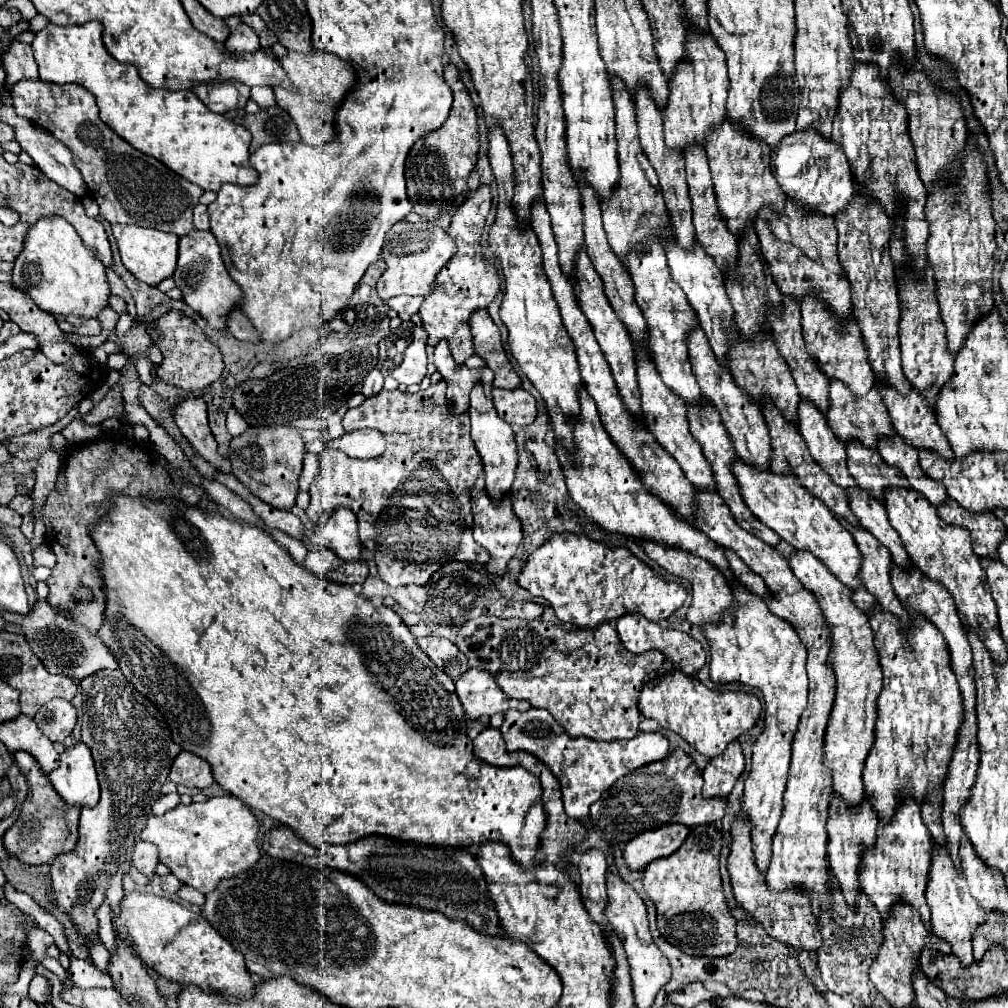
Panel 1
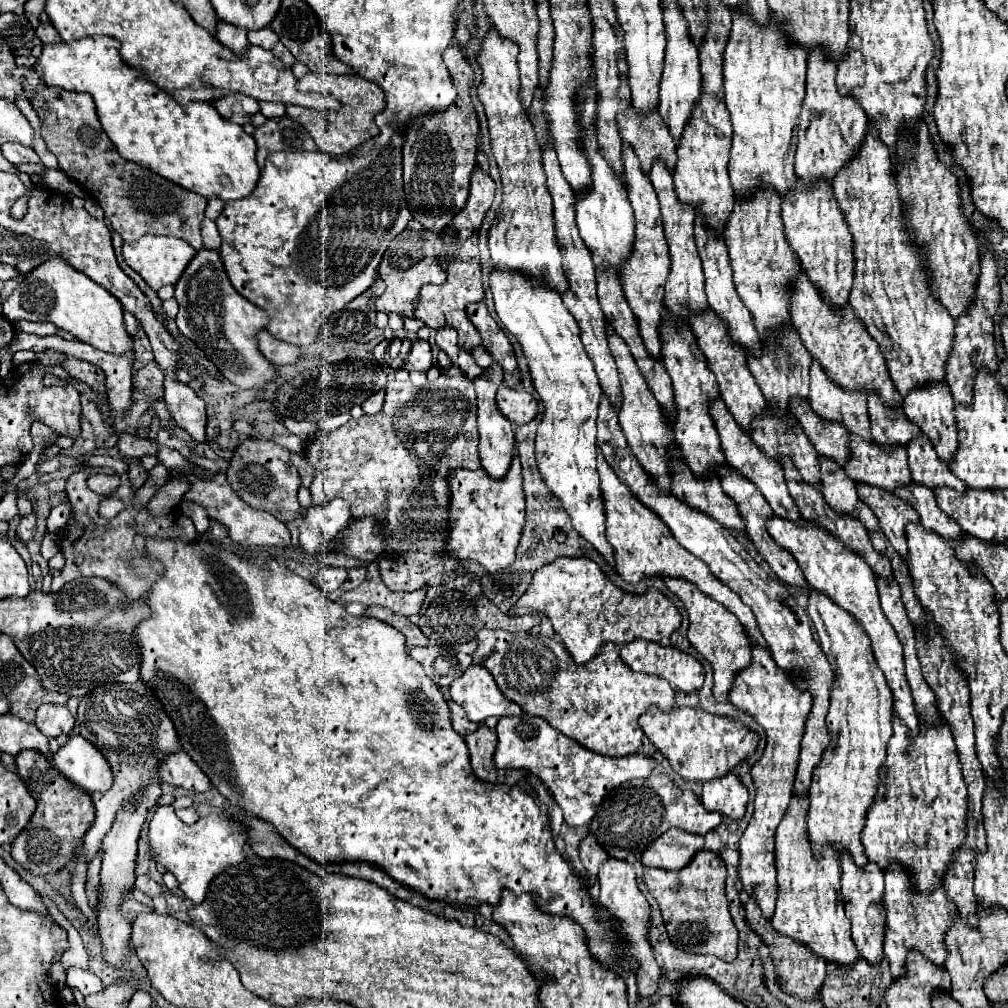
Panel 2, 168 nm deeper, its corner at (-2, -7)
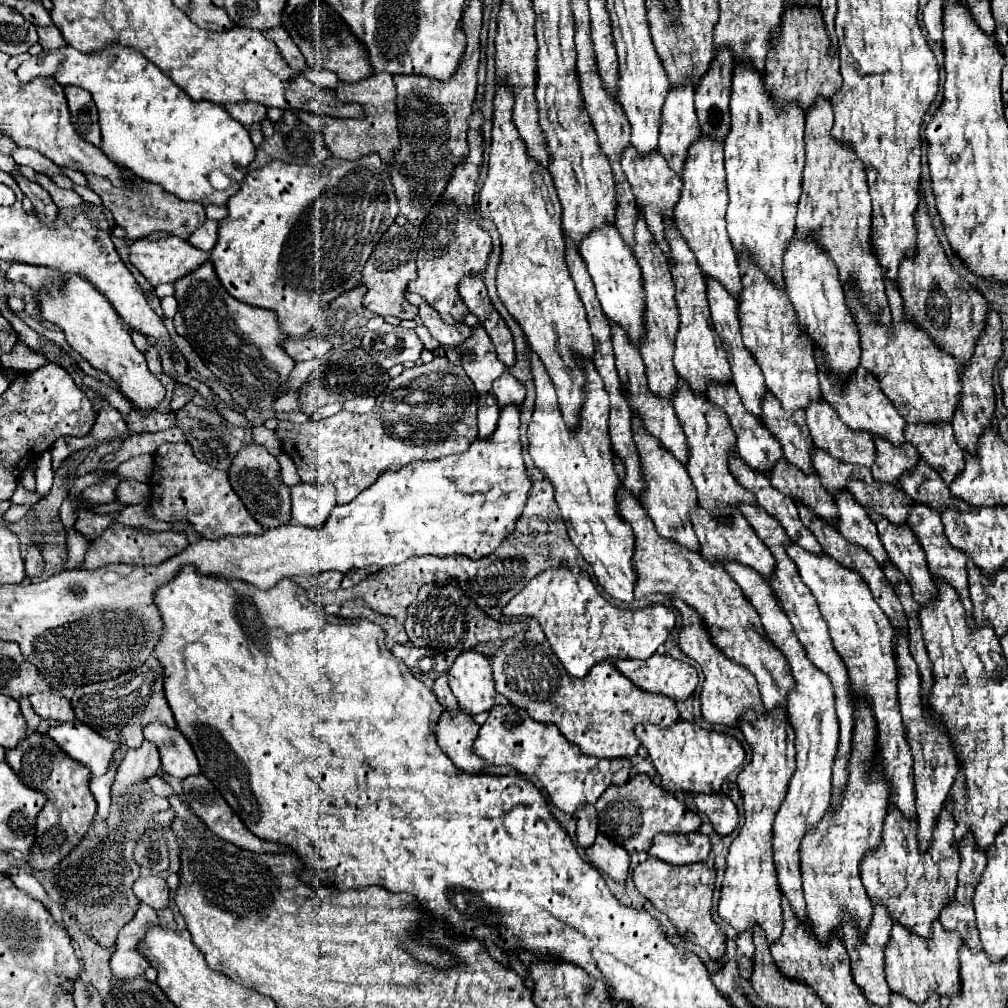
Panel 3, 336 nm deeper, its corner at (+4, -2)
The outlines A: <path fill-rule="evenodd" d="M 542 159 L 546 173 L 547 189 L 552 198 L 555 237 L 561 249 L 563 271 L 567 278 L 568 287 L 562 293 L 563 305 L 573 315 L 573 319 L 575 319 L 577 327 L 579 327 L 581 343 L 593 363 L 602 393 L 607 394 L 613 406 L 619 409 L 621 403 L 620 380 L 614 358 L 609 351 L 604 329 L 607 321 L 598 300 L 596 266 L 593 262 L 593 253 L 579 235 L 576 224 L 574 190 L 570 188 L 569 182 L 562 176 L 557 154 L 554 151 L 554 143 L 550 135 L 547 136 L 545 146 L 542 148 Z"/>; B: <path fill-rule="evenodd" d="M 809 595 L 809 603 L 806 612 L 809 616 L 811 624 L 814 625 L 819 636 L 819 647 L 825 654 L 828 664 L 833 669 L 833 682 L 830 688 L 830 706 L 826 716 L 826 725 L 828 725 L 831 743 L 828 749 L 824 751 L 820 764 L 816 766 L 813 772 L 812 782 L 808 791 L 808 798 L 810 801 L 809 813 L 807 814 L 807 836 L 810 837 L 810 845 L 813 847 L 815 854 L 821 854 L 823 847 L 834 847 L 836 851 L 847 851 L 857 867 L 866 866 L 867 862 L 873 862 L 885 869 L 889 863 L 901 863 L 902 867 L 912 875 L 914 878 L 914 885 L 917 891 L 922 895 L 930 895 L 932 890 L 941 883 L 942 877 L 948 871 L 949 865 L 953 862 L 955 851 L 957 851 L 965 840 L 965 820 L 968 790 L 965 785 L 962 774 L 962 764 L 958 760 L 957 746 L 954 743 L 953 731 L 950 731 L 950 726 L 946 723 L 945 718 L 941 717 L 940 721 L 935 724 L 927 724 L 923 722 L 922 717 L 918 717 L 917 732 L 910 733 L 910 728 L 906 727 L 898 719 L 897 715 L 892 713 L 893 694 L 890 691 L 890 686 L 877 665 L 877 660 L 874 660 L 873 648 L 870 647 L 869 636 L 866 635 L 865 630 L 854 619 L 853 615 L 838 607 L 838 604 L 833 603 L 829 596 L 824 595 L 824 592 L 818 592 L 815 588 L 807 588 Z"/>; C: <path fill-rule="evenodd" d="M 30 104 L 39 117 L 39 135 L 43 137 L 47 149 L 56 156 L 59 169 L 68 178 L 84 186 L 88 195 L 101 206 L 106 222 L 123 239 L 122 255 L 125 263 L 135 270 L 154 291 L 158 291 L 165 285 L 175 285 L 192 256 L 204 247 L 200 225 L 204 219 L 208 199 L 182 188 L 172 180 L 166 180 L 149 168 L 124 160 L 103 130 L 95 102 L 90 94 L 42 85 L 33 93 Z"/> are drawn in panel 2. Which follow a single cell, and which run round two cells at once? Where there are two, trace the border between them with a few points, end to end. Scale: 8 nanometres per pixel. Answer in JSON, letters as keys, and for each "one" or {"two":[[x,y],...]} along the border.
{"A":"one","B":{"two":[[893,714],[892,733],[879,768],[879,784],[860,832],[868,860]]},"C":{"two":[[124,242],[134,240],[148,233],[174,235],[187,242],[195,251]]}}

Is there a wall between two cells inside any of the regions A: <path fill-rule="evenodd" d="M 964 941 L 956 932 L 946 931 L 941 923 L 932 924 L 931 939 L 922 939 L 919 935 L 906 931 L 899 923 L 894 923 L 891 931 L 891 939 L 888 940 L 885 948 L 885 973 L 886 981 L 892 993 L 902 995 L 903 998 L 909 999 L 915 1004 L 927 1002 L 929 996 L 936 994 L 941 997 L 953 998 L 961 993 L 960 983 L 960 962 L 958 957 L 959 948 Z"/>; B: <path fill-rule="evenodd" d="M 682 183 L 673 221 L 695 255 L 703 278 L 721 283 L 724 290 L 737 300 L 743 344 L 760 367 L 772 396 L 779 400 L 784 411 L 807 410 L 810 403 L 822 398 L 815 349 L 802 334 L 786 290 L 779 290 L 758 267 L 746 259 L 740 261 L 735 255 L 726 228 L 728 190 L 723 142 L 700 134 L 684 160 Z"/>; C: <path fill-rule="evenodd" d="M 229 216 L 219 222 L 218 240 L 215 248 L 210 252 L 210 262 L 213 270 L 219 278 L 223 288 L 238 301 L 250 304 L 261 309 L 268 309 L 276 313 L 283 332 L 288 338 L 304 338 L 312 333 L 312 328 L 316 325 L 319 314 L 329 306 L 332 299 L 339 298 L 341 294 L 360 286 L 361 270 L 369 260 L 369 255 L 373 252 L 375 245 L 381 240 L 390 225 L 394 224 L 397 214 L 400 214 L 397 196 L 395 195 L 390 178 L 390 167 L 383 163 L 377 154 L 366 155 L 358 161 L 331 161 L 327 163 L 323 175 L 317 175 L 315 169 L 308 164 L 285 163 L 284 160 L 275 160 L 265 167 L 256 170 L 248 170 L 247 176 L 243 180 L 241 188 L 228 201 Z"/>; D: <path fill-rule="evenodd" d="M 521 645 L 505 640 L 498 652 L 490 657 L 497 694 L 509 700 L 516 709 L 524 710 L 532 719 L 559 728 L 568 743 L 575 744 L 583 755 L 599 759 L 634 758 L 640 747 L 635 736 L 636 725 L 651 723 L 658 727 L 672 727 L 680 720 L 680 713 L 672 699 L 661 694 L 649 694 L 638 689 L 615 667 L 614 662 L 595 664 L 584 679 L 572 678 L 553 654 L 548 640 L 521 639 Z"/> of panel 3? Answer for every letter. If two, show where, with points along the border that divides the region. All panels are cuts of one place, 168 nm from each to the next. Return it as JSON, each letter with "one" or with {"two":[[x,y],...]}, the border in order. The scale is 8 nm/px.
{"A":"one","B":{"two":[[739,260],[741,281],[739,304]]},"C":"one","D":"one"}

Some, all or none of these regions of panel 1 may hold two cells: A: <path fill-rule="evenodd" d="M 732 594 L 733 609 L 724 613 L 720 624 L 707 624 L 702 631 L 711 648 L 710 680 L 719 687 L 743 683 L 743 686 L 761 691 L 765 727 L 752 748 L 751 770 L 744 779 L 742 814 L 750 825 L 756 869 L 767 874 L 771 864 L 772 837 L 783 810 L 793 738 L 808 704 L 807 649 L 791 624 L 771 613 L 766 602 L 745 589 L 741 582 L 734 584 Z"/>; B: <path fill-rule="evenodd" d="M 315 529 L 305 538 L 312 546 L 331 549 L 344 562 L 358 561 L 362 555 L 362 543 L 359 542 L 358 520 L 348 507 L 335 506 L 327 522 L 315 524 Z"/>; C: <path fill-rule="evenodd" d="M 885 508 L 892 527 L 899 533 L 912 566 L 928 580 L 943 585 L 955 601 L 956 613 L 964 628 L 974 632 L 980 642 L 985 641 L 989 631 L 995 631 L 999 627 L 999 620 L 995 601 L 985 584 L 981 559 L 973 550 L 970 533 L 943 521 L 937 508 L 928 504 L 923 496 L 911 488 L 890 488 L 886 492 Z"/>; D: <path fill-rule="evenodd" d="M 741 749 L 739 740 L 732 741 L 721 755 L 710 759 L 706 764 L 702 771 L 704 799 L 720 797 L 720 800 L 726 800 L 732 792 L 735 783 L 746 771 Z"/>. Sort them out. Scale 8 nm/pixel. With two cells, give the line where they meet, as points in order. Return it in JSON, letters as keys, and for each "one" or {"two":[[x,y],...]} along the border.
{"A":"one","B":"one","C":"one","D":"one"}

